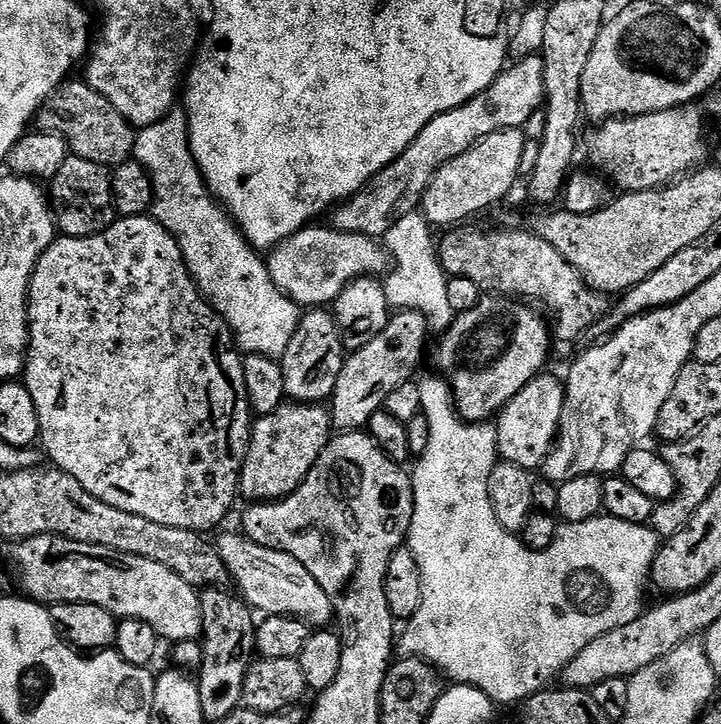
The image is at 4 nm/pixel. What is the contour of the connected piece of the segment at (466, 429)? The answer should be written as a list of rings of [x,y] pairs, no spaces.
[[[443,375],[428,376],[419,381],[422,390],[422,415],[426,422],[430,422],[430,446],[415,461],[416,472],[411,473],[412,493],[414,494],[414,514],[412,525],[408,531],[406,546],[414,554],[418,562],[418,570],[422,574],[422,606],[418,606],[418,614],[407,621],[405,630],[398,640],[400,648],[405,657],[426,660],[429,664],[439,668],[441,673],[449,681],[457,685],[468,685],[484,691],[497,705],[516,704],[519,705],[529,700],[535,692],[543,692],[549,687],[552,679],[559,677],[564,667],[582,650],[582,646],[589,644],[594,638],[601,636],[603,632],[614,630],[618,626],[626,626],[626,622],[634,622],[641,612],[645,611],[644,587],[647,589],[652,575],[652,563],[660,553],[661,537],[652,531],[648,524],[635,524],[634,522],[622,522],[618,518],[607,514],[596,516],[586,522],[577,524],[564,524],[557,531],[556,541],[545,552],[532,552],[524,545],[519,535],[508,532],[498,522],[494,514],[494,506],[490,502],[488,493],[488,479],[492,473],[492,467],[498,462],[496,450],[496,426],[495,423],[485,422],[483,424],[470,424],[460,417],[456,411],[456,402],[452,399],[452,388]]]

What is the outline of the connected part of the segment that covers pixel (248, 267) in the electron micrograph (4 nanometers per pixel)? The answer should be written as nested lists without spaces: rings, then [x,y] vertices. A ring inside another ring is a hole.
[[[173,110],[158,122],[139,129],[132,155],[152,179],[150,209],[152,219],[159,222],[170,233],[174,242],[178,242],[188,273],[192,275],[196,287],[199,288],[204,299],[211,304],[217,316],[222,317],[228,324],[237,349],[244,354],[283,358],[286,354],[286,346],[290,346],[290,338],[294,338],[300,325],[302,309],[282,290],[278,290],[278,286],[274,286],[265,257],[245,240],[235,220],[224,211],[216,197],[212,195],[212,191],[208,189],[208,185],[205,184],[204,175],[196,165],[190,146],[188,113],[183,110]]]

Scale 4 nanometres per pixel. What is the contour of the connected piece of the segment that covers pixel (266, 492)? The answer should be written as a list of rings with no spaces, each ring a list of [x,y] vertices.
[[[285,402],[274,414],[259,417],[252,425],[248,456],[240,471],[239,495],[248,502],[283,500],[302,486],[333,435],[332,414],[324,404]]]

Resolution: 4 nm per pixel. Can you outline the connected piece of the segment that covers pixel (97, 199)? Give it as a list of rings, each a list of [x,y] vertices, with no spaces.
[[[71,154],[66,162],[62,162],[62,170],[58,170],[50,182],[50,203],[57,229],[63,235],[74,238],[102,234],[118,218],[109,169]]]

